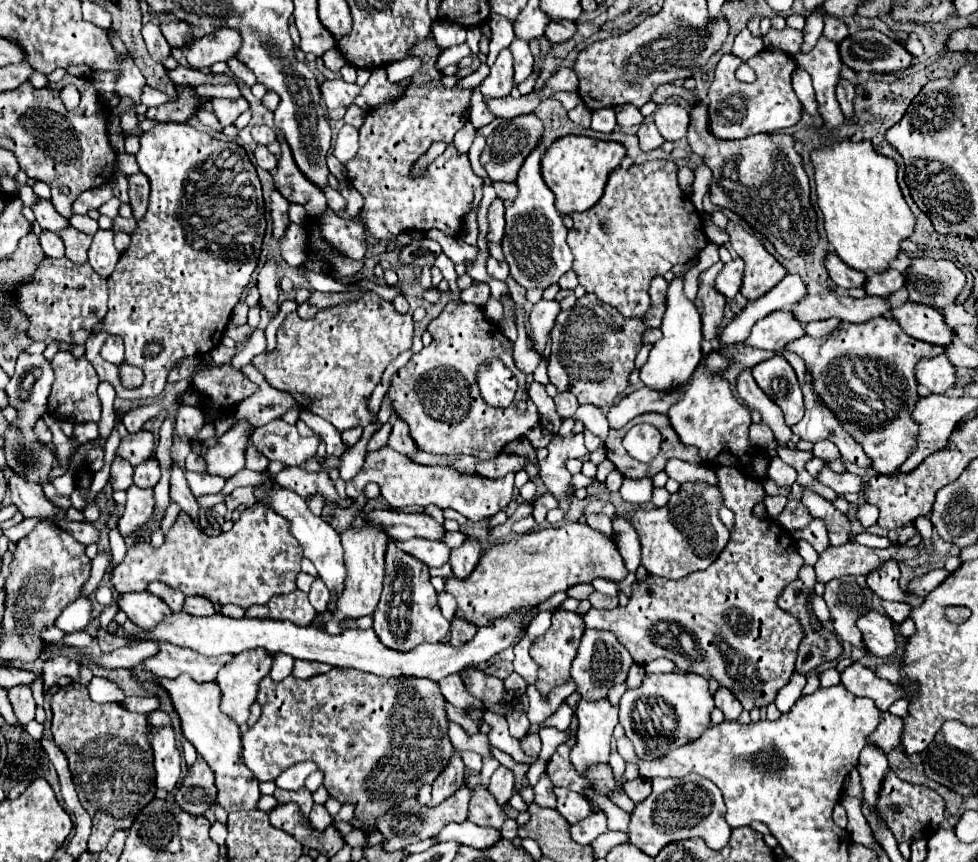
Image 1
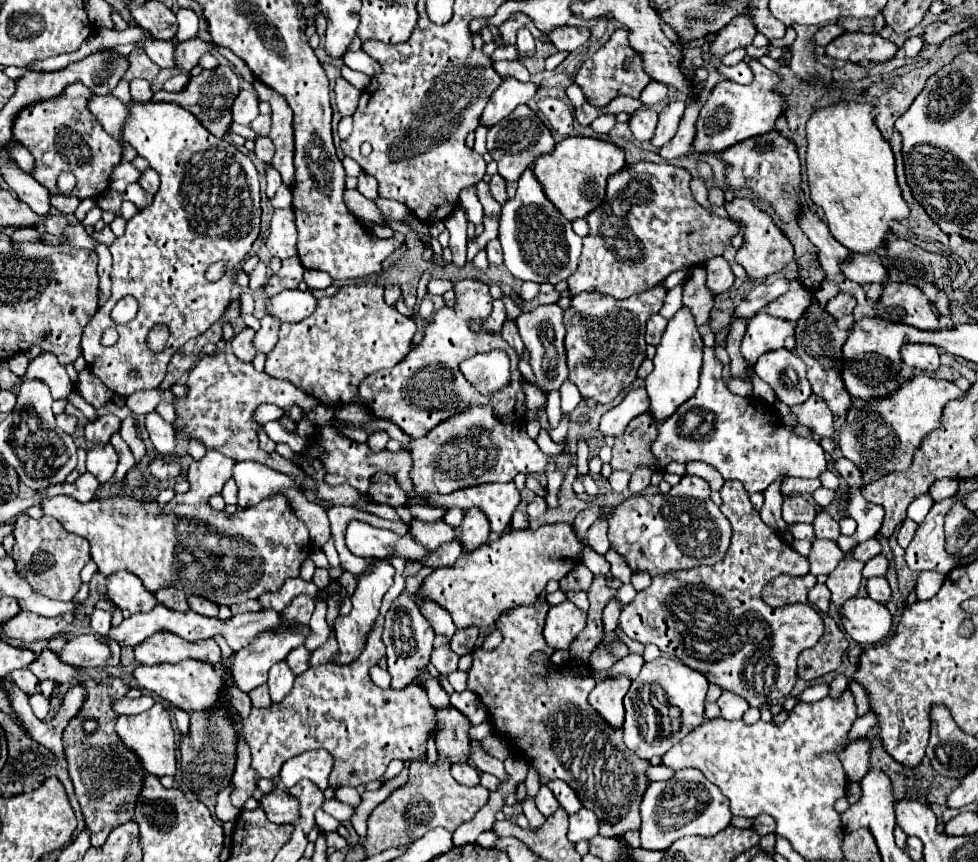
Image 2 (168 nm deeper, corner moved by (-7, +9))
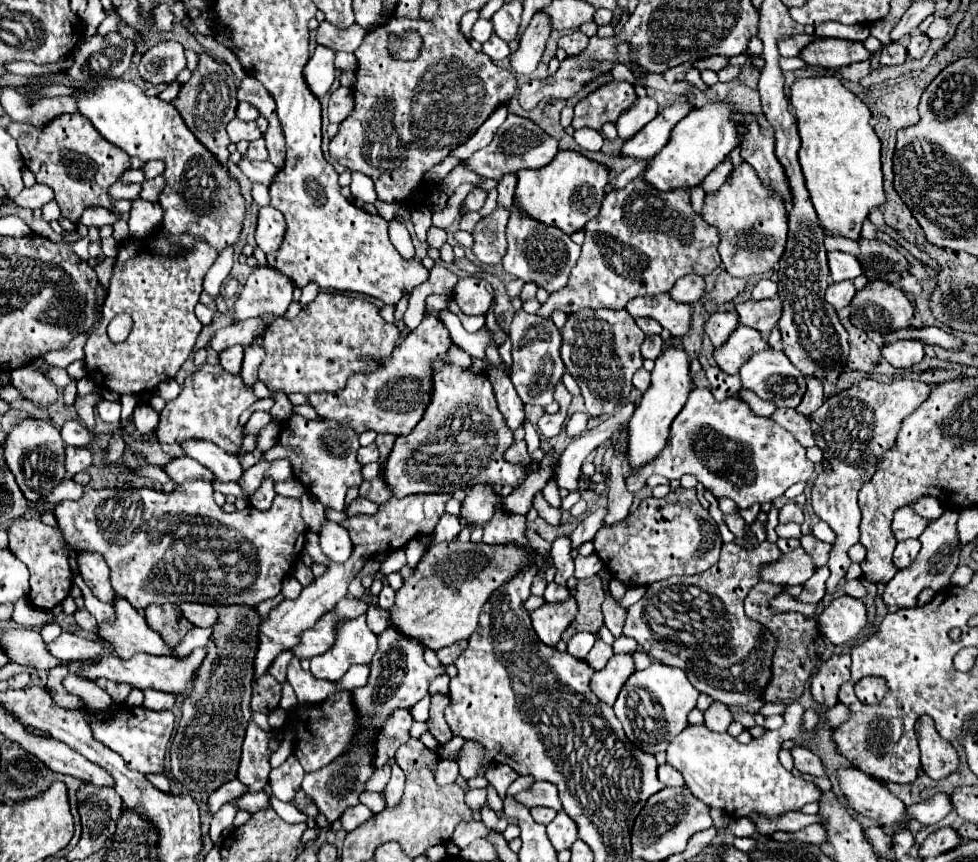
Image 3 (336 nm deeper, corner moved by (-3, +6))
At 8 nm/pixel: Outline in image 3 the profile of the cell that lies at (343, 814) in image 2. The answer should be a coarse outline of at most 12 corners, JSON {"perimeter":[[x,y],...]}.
{"perimeter":[[365,804],[351,806],[339,818],[341,826],[351,832],[373,812]]}

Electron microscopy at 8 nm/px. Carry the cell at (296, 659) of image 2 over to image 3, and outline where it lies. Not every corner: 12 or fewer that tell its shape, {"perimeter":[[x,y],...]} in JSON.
{"perimeter":[[285,650],[269,668],[269,674],[277,682],[287,680],[293,652]]}

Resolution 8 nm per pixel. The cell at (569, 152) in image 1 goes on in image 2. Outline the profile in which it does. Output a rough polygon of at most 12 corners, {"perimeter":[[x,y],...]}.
{"perimeter":[[565,137],[531,169],[569,221],[605,199],[625,151]]}

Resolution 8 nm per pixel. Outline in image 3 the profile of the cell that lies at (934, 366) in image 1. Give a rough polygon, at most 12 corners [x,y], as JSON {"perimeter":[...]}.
{"perimeter":[[895,342],[881,346],[883,358],[909,370],[925,358],[923,342]]}

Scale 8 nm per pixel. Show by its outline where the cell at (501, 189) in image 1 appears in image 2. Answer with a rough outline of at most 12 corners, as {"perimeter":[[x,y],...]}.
{"perimeter":[[491,175],[491,197],[503,205],[507,201],[505,179]]}

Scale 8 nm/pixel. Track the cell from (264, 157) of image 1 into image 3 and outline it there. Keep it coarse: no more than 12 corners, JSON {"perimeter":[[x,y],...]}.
{"perimeter":[[265,140],[249,142],[249,160],[267,160]]}

